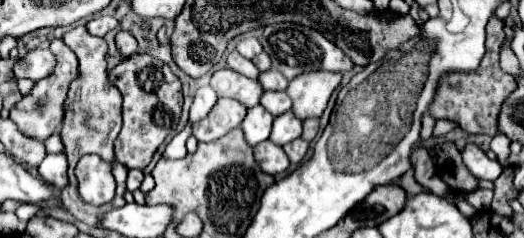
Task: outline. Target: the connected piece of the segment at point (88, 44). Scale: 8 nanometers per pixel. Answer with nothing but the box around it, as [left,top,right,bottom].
[62,25,128,221]

